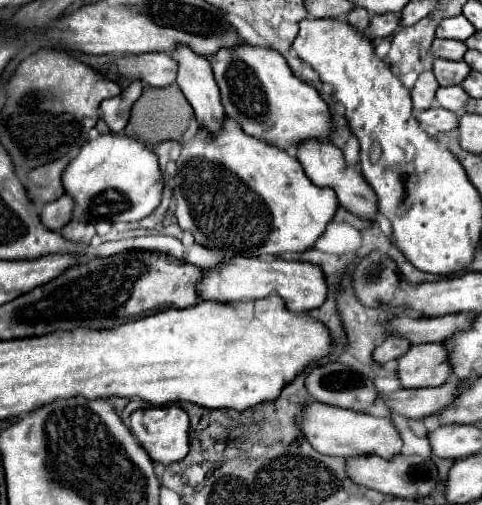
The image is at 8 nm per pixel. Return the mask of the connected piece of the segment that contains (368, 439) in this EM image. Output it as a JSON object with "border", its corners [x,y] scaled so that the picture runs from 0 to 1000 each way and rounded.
{"border":[[[664,796],[635,800],[618,824],[618,844],[631,867],[651,891],[680,903],[763,903],[780,899],[793,907],[822,903],[834,891],[834,867],[809,828],[780,828],[755,816],[730,816],[701,804],[680,804]]]}

